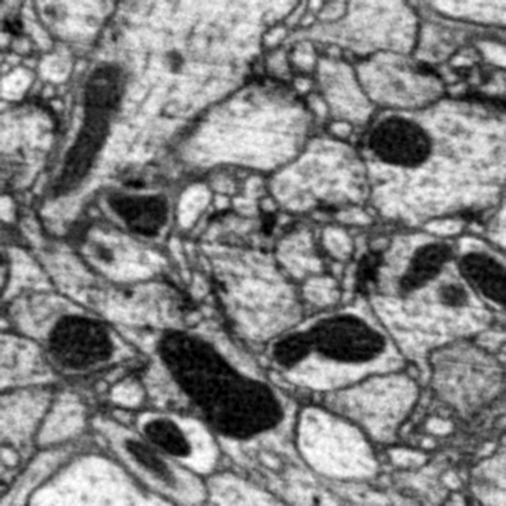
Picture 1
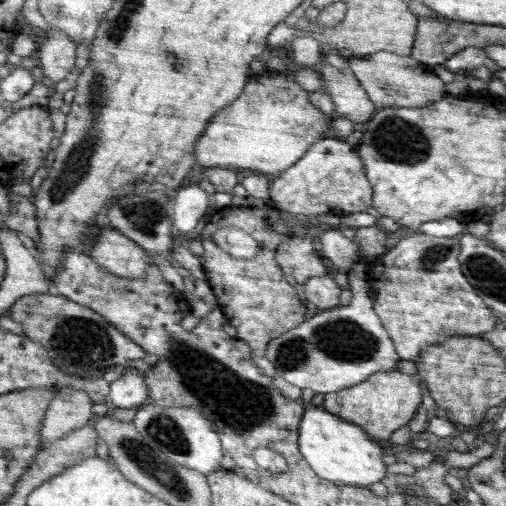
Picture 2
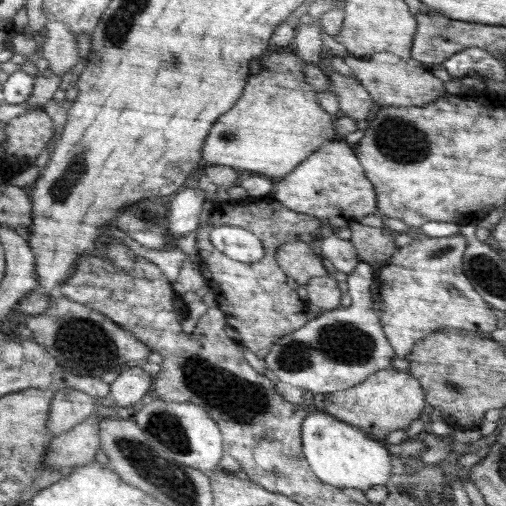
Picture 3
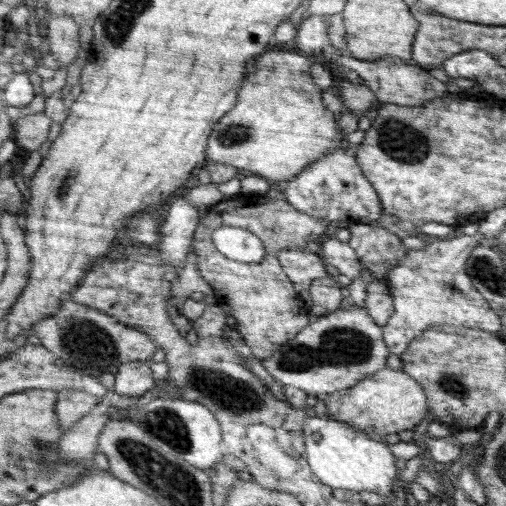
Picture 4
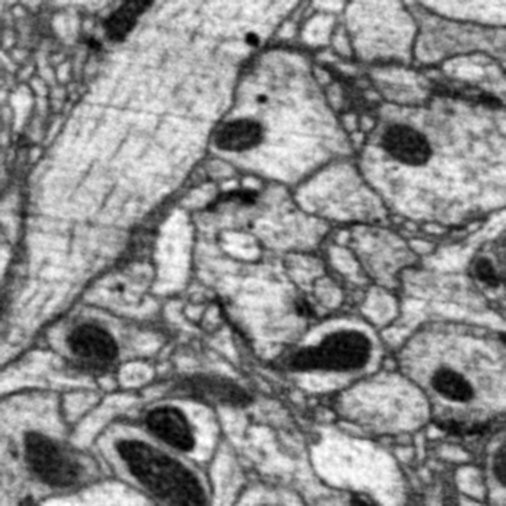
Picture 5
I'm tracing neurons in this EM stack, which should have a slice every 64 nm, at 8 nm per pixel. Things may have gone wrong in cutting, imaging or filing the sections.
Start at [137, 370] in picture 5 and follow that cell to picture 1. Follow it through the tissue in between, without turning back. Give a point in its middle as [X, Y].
[129, 395]

